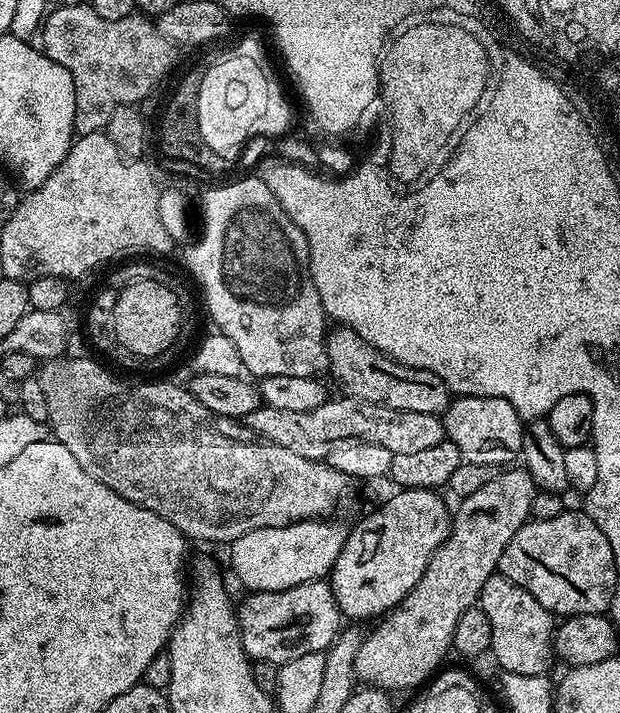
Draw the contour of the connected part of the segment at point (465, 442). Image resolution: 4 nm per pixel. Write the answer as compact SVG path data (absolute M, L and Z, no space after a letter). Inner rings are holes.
M456 396L442 413L444 434L458 446L461 461L470 464L508 466L519 457L525 421L506 402L506 398L489 396Z

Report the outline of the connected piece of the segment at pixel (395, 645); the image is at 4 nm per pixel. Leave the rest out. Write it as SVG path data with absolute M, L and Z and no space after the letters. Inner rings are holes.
M508 466L497 471L494 482L486 482L486 486L481 486L477 492L463 497L457 503L460 505L454 508L452 530L439 550L430 558L414 590L410 590L410 594L406 594L402 603L375 625L377 628L369 636L367 633L361 639L360 649L354 658L356 679L361 685L385 690L416 688L420 683L423 685L437 675L444 655L453 651L452 639L454 626L458 626L458 618L462 618L462 614L466 614L466 610L473 608L479 601L482 586L486 586L486 578L497 575L502 550L506 550L510 538L514 538L517 530L528 523L537 491L536 483L532 481L527 470L522 466Z

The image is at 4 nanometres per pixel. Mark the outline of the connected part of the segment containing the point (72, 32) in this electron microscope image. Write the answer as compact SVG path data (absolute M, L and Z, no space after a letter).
M88 2L56 6L44 18L43 36L43 52L54 62L66 66L70 78L74 78L74 126L81 136L105 131L110 114L114 114L116 108L139 105L139 100L150 95L152 87L172 68L173 45L143 14L107 21L99 17Z

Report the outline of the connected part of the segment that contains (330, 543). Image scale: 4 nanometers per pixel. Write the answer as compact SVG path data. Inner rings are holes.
M321 518L319 520L299 520L297 524L287 524L284 528L263 528L250 530L250 534L242 534L242 538L232 541L232 572L248 587L249 593L277 592L290 590L299 584L311 580L325 579L331 573L338 554L342 554L342 546L346 542L349 529L343 528L336 518Z

